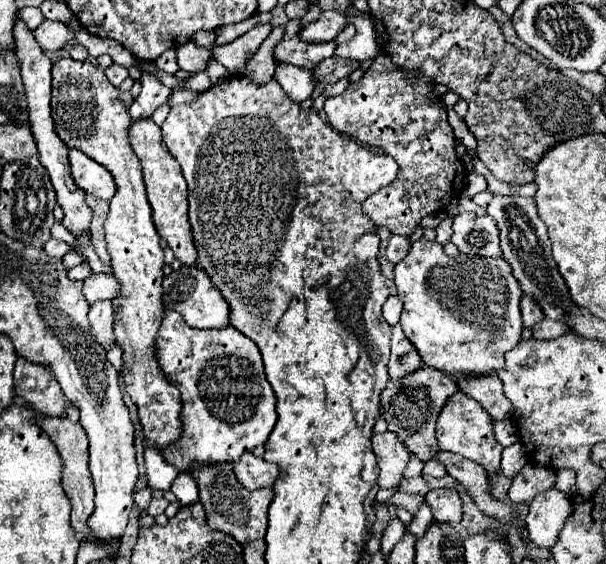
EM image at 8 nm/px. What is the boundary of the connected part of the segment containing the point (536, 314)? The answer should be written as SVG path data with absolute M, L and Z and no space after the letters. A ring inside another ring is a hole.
M522 296L520 310L522 310L522 320L524 320L526 328L532 328L536 322L540 322L544 318L540 304L532 296Z

